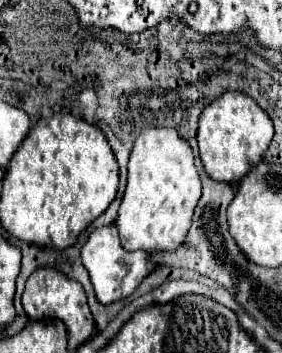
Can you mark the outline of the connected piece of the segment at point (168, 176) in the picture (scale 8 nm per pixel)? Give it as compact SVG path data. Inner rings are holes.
M145 127L131 149L127 189L115 221L121 245L127 251L175 251L185 243L199 197L201 179L189 143L175 129Z

